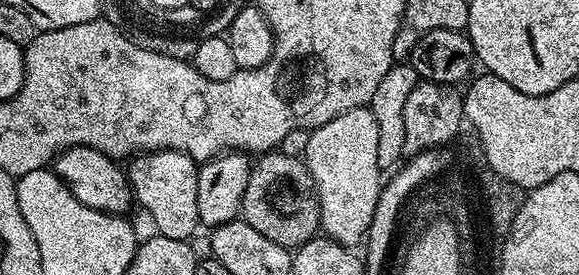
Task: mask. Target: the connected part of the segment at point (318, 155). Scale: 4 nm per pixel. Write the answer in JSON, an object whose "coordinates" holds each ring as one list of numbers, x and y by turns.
{"coordinates":[[369,106,348,109,348,113,340,113,340,117,332,117,332,121,310,131,304,162,317,188,320,227,343,247,357,248,357,243,359,246,365,240,372,225,373,213,384,186,384,168,378,164,376,157,376,144,379,142,380,129,376,129,376,117,372,117]]}

